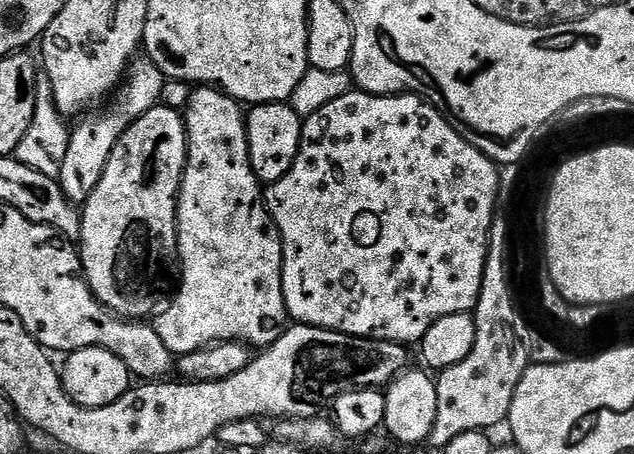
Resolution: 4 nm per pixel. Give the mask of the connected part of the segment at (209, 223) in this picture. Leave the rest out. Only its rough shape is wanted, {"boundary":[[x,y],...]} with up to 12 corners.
{"boundary":[[186,101],[175,355],[288,328],[246,113]]}

